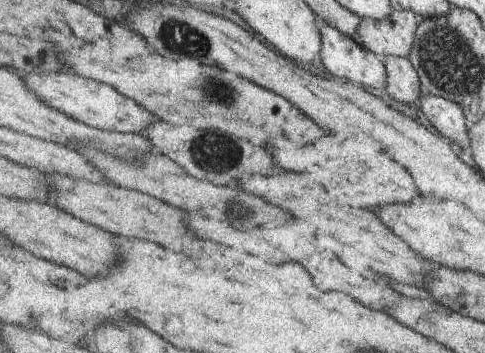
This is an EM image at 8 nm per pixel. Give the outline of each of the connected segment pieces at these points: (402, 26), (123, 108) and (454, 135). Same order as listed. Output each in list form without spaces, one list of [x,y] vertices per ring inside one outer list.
[[[393,10],[381,20],[363,18],[355,39],[382,59],[385,55],[407,57],[415,41],[416,29],[415,13]]]
[[[67,69],[61,72],[41,72],[37,74],[22,73],[27,86],[49,106],[69,114],[71,118],[85,122],[89,126],[121,133],[142,134],[149,126],[162,125],[155,114],[151,114],[145,106],[141,106],[137,100],[127,98],[117,88],[95,79],[85,78],[84,75]]]
[[[421,92],[419,96],[419,110],[423,116],[442,137],[449,138],[457,146],[467,149],[469,136],[467,136],[467,122],[462,108],[451,100]]]

